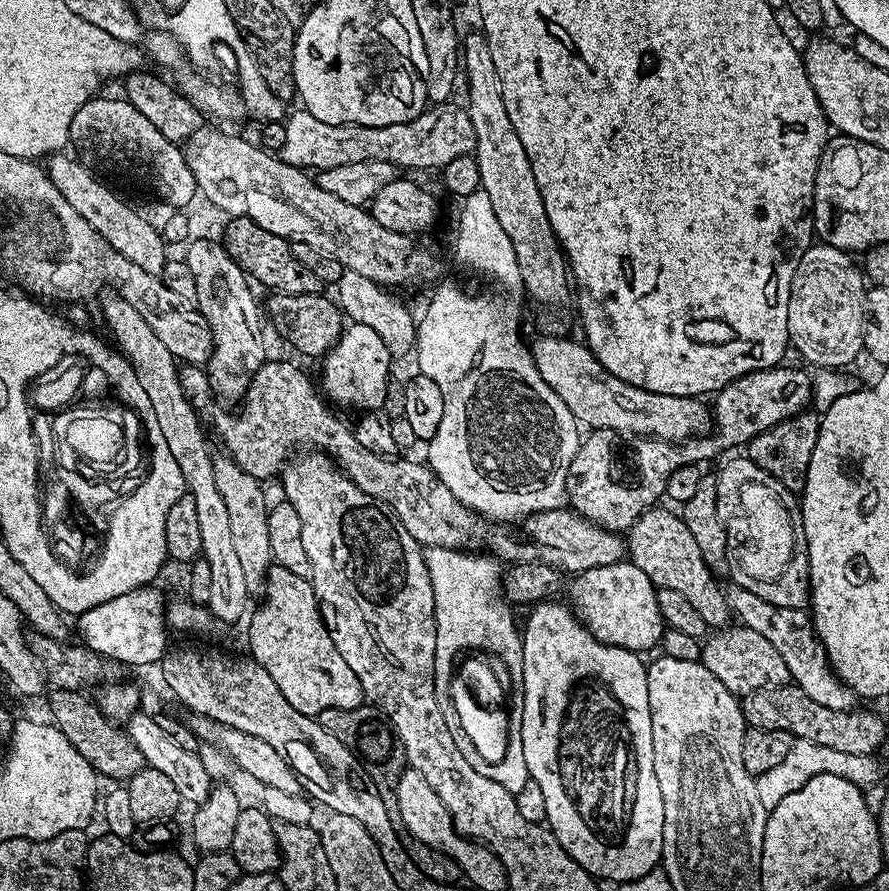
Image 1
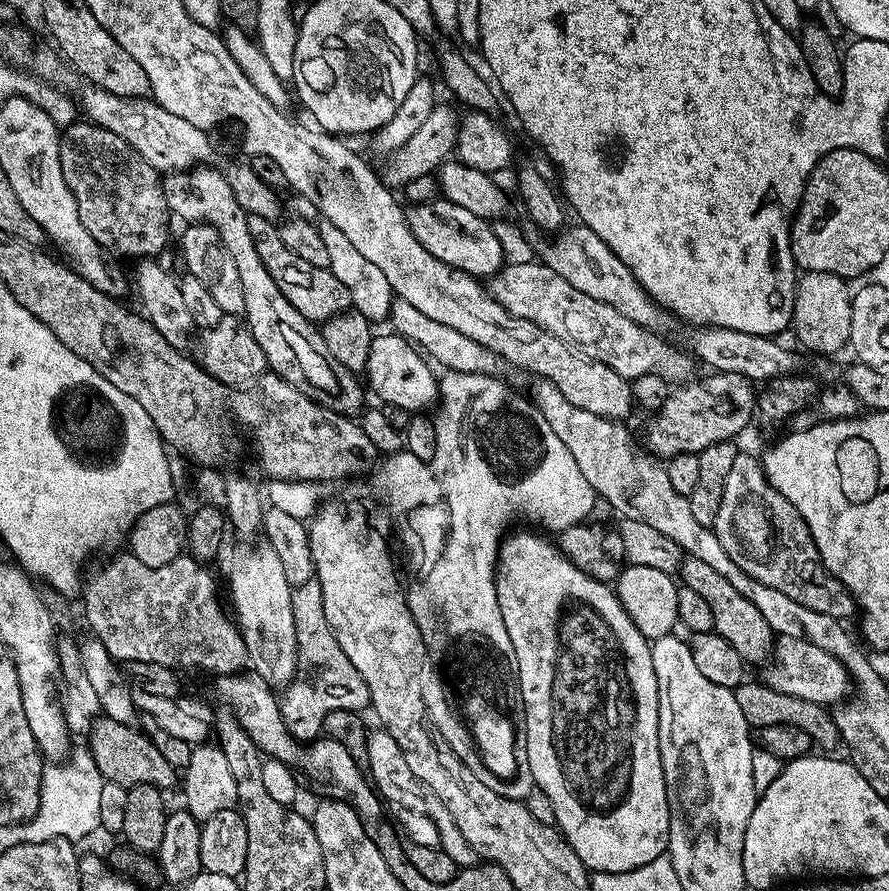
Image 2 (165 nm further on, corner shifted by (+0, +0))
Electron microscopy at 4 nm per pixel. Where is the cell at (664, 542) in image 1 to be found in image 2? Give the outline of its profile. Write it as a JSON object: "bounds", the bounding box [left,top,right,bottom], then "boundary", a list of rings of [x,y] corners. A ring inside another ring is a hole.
{"bounds":[678,556,774,666],"boundary":[[[688,556],[680,565],[678,571],[679,579],[683,587],[695,590],[698,595],[714,610],[714,631],[722,638],[728,639],[730,645],[738,650],[738,654],[744,660],[745,665],[752,666],[759,660],[767,661],[774,652],[774,633],[772,627],[762,618],[762,613],[750,602],[750,598],[742,598],[718,570],[713,570],[707,562],[702,562],[698,558]]]}

